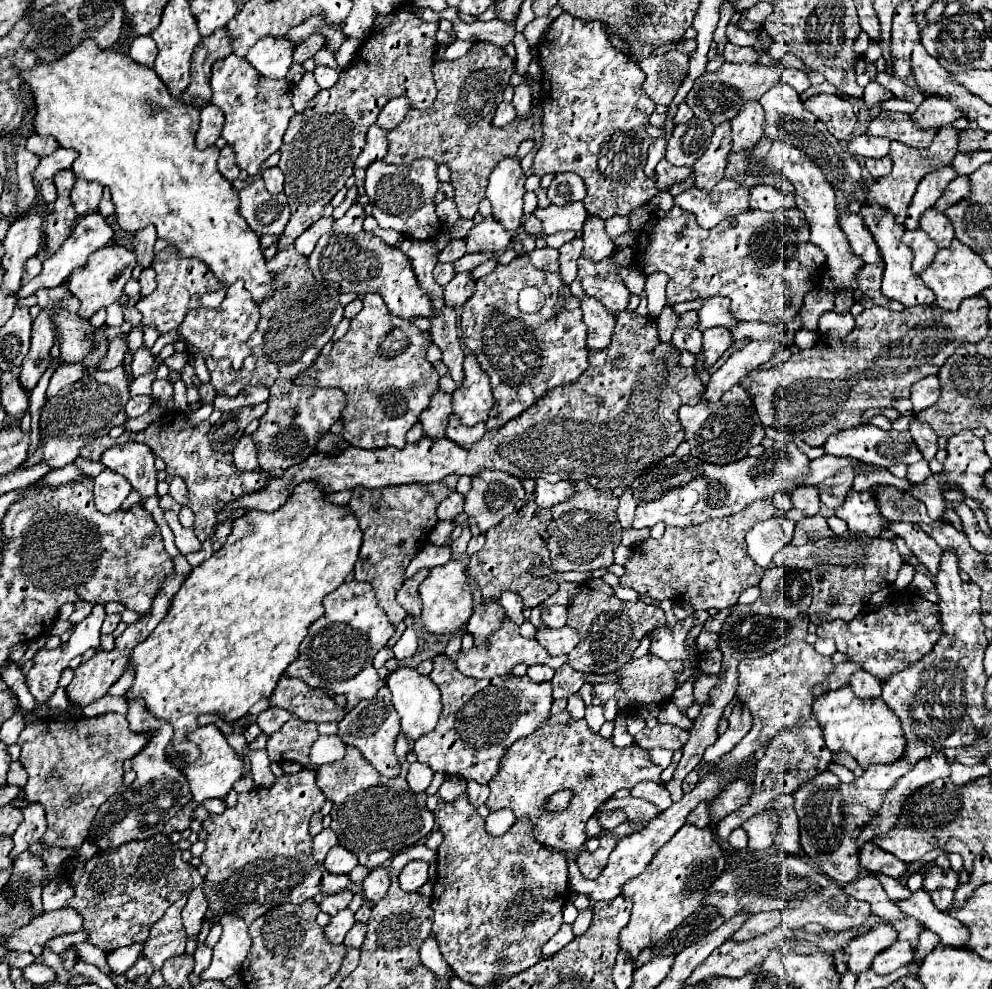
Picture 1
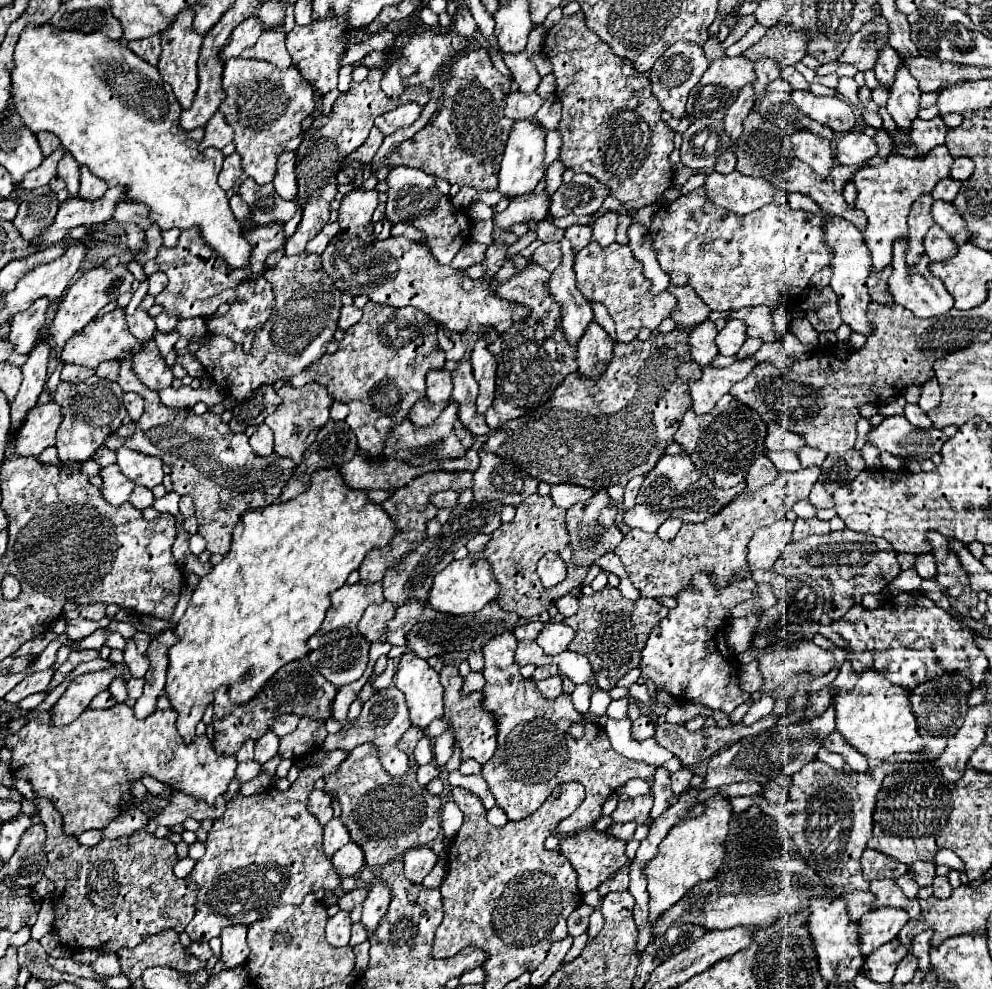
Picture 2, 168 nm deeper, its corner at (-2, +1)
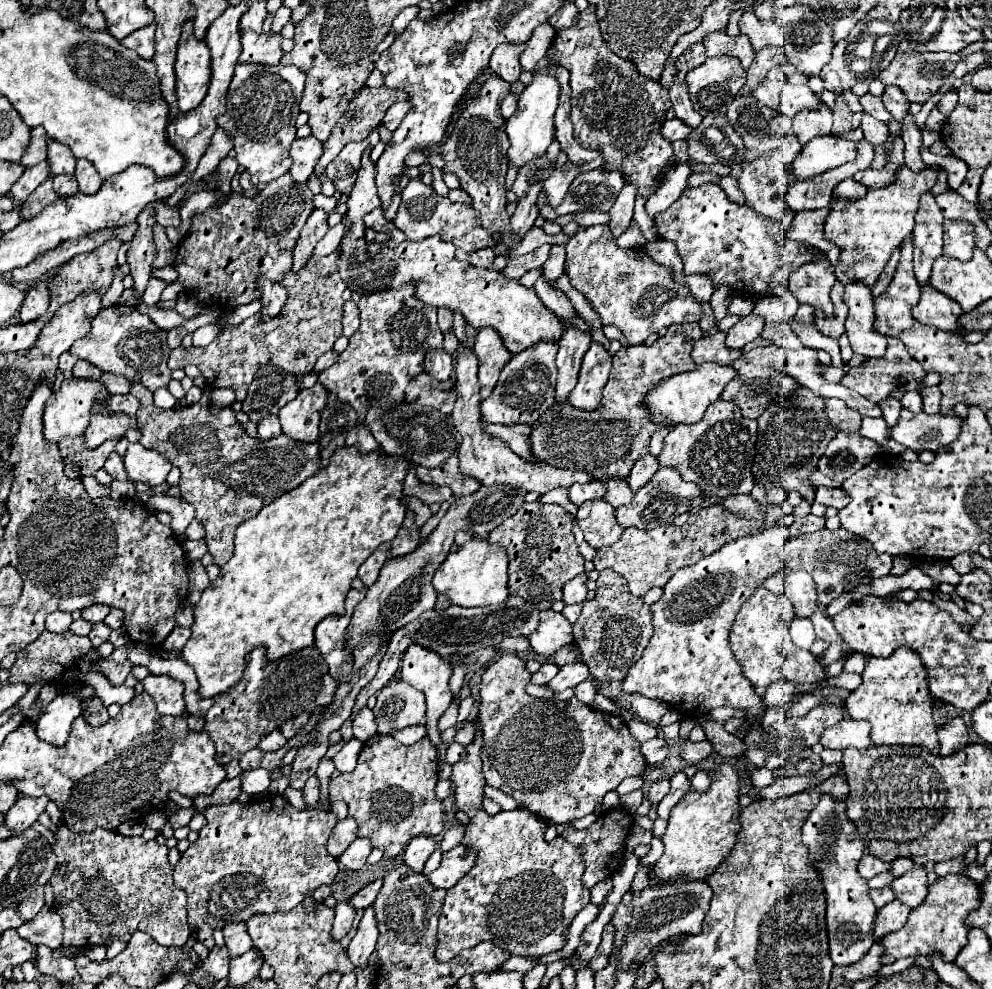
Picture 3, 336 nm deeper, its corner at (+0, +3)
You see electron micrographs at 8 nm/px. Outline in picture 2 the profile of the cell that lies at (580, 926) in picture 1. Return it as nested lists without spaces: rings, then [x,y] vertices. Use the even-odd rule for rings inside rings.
[[[582,934],[582,936],[578,936],[578,938],[572,942],[572,948],[568,950],[568,954],[564,956],[564,962],[562,962],[560,966],[566,966],[566,964],[570,964],[574,958],[578,958],[578,956],[582,954],[584,946],[586,946],[586,940],[588,940],[588,934]]]

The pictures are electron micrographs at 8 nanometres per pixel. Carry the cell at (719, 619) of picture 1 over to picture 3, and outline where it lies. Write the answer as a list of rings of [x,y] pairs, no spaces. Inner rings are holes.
[[[782,574],[764,580],[762,586],[766,586],[766,588],[768,588],[770,592],[774,592],[774,594],[784,594],[784,578],[782,578]]]

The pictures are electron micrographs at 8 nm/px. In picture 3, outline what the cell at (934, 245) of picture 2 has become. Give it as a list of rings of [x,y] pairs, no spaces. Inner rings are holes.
[[[944,220],[944,256],[968,260],[974,248],[974,228],[964,220]]]

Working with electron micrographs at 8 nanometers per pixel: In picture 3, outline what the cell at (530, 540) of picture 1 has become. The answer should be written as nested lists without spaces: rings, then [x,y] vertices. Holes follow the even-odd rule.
[[[526,502],[500,528],[488,534],[490,544],[500,544],[508,554],[508,590],[510,596],[528,600],[536,610],[548,610],[562,598],[562,588],[568,580],[584,572],[584,558],[572,536],[574,518],[558,504]]]

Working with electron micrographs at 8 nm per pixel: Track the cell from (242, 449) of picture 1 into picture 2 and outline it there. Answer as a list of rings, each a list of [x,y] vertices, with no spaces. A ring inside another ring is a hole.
[[[260,424],[258,430],[250,436],[250,446],[256,450],[256,454],[266,456],[274,452],[274,438],[272,438],[272,430],[266,424]]]

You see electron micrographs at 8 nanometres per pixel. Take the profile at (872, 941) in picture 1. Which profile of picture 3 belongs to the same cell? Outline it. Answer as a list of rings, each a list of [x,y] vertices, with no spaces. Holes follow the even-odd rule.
[[[892,900],[884,908],[880,908],[876,914],[876,920],[874,920],[874,930],[872,930],[874,940],[882,940],[886,934],[898,932],[906,924],[908,912],[910,912],[910,908],[906,904],[902,904],[900,900]]]

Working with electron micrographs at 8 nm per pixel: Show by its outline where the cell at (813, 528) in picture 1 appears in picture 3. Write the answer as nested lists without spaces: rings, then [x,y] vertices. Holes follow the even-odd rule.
[[[804,516],[804,518],[796,518],[794,524],[790,526],[790,536],[800,536],[800,534],[808,534],[808,532],[816,532],[820,528],[824,528],[826,518],[818,518],[818,516]]]

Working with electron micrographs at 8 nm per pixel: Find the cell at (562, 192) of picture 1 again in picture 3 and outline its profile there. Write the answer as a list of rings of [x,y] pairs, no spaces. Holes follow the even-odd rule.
[[[590,170],[576,176],[572,188],[568,188],[568,196],[564,196],[562,204],[556,208],[558,216],[570,212],[606,212],[612,208],[616,196],[624,186],[620,172],[606,170]]]

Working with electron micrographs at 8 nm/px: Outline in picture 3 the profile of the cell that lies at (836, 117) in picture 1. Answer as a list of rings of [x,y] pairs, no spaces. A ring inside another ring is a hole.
[[[786,84],[782,90],[782,106],[780,112],[788,118],[794,118],[796,112],[804,108],[820,108],[820,98],[808,86],[792,86]]]

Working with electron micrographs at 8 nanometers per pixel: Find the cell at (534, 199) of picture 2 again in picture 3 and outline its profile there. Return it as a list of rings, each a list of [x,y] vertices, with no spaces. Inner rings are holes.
[[[570,162],[564,168],[556,168],[554,174],[542,186],[542,194],[546,196],[546,204],[552,206],[552,208],[556,208],[562,202],[568,186],[570,186],[570,182],[576,176],[578,176],[578,168],[572,166]]]

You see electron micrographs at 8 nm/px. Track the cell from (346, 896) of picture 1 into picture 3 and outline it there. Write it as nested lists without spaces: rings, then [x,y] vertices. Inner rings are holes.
[[[376,880],[376,882],[364,886],[360,892],[356,892],[356,894],[350,898],[350,904],[352,904],[354,908],[366,908],[366,906],[370,906],[370,904],[376,900],[376,896],[378,896],[380,886],[382,886],[382,880]]]

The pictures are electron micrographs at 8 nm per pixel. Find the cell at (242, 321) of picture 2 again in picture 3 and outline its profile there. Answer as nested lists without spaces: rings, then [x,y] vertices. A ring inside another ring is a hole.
[[[260,276],[260,280],[256,280],[256,288],[262,292],[260,296],[260,302],[262,302],[262,318],[266,316],[276,316],[282,308],[282,304],[286,302],[288,298],[288,292],[278,284],[278,282],[270,282],[270,280],[264,280]]]

